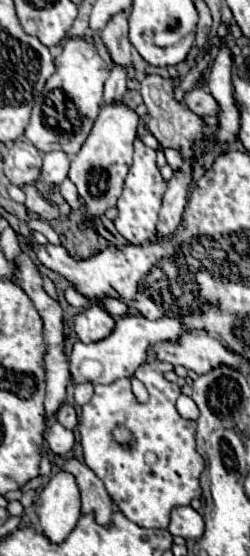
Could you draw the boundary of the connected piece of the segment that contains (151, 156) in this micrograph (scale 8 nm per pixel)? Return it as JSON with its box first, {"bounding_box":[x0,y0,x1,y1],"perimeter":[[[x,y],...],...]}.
{"bounding_box":[114,139,166,245],"perimeter":[[[140,139],[134,141],[134,163],[124,179],[122,195],[118,197],[118,217],[114,219],[116,229],[131,244],[144,245],[155,238],[156,223],[158,223],[158,211],[162,205],[162,195],[166,189],[166,181],[156,165],[156,151],[146,147]]]}

